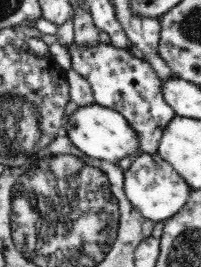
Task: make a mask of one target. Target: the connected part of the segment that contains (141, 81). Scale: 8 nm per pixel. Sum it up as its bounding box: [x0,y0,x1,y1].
[67,42,176,154]

